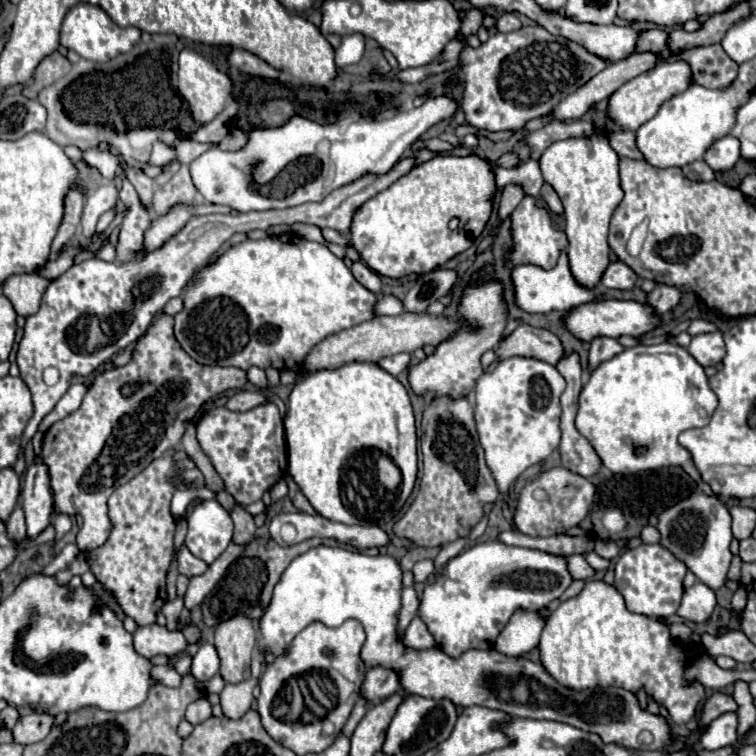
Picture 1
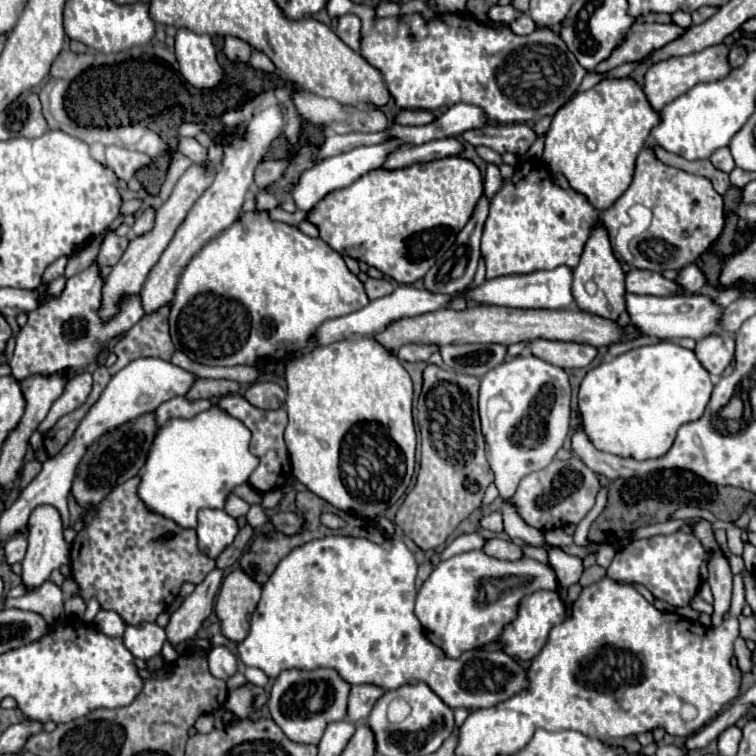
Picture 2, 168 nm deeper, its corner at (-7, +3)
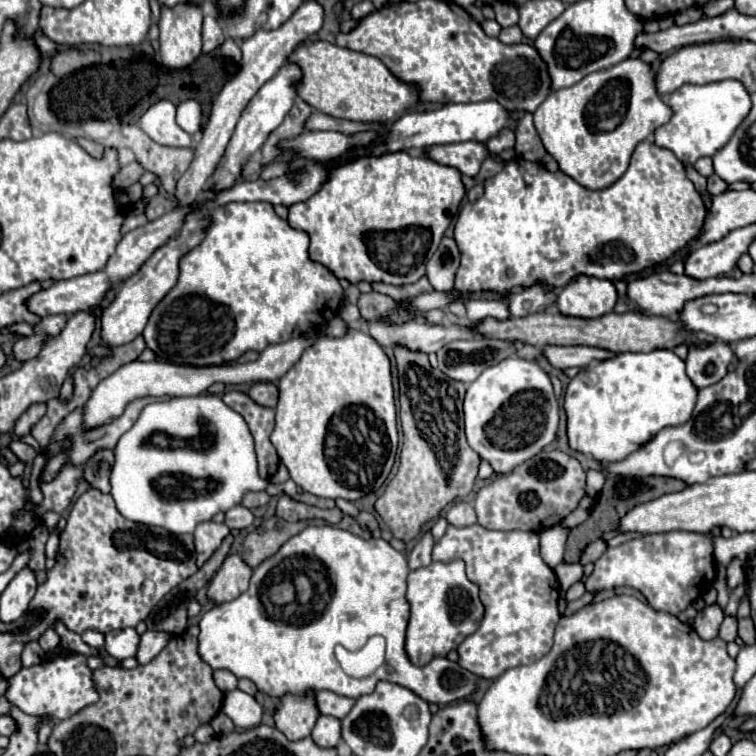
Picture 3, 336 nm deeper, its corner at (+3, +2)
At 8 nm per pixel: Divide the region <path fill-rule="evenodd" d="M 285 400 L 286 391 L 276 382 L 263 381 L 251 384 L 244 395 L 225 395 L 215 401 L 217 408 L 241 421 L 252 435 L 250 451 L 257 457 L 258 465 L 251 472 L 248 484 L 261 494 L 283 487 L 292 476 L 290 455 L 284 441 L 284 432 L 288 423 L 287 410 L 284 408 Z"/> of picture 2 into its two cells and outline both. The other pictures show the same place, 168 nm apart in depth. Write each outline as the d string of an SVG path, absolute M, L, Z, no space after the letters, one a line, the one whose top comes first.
M255 382L245 391L244 397L247 402L258 409L275 410L284 407L286 391L276 382Z
M240 394L225 395L225 397L218 398L215 403L221 411L241 421L252 435L250 451L257 457L258 465L248 478L251 488L265 494L272 489L283 487L292 476L290 455L284 441L284 432L288 423L287 410L284 407L275 410L258 409L247 402L244 395Z

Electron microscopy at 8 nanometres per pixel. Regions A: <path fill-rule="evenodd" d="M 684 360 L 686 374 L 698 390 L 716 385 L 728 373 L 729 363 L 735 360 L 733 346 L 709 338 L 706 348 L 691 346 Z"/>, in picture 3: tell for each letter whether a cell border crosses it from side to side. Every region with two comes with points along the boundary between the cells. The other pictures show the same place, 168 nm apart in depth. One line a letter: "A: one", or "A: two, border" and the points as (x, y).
A: one

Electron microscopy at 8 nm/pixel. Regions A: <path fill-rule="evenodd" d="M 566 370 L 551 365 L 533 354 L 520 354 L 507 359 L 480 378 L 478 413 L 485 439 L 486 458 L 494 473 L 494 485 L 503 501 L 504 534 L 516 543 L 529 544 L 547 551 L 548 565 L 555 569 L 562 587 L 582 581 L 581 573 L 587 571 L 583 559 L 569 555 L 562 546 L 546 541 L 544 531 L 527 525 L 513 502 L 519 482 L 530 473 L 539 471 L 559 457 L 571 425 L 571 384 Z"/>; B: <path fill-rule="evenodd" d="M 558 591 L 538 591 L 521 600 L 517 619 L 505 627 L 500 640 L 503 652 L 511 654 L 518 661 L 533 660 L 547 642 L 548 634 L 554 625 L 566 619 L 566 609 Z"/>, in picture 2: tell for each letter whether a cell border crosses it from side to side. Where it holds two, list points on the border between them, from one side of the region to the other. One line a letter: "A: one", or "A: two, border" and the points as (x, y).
A: one
B: one

